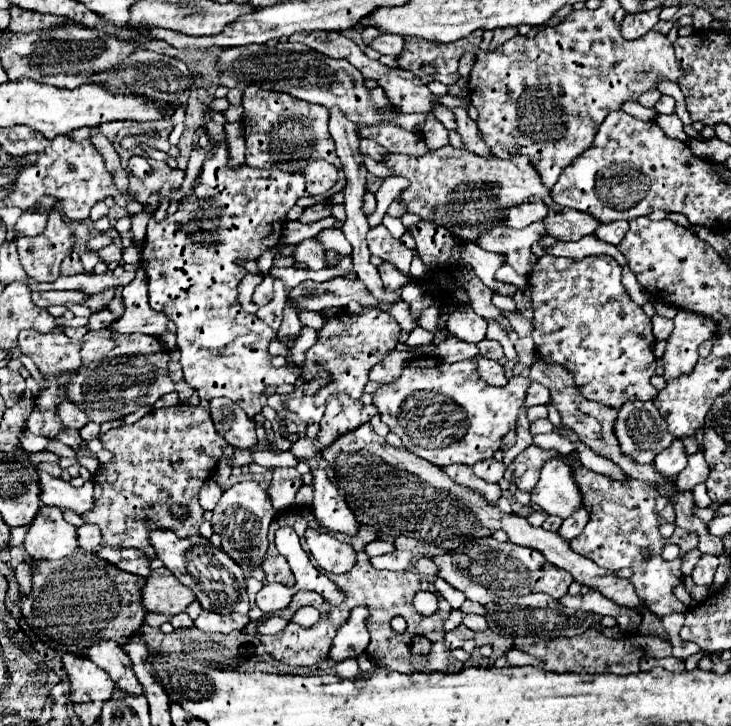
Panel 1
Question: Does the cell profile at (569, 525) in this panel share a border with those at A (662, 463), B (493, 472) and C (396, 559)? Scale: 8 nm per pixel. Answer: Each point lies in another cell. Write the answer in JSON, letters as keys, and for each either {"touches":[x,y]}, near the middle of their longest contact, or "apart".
{"A":"apart","B":"apart","C":"apart"}

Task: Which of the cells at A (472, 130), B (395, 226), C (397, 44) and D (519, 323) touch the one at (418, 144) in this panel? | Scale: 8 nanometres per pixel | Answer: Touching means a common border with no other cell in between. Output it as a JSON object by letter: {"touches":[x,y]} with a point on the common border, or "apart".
{"A":"apart","B":"apart","C":"apart","D":"apart"}

